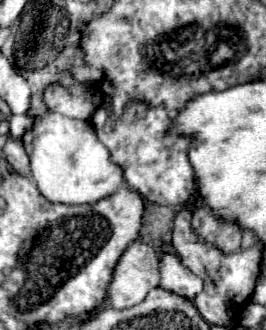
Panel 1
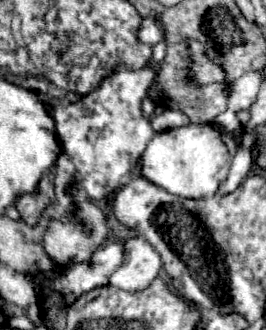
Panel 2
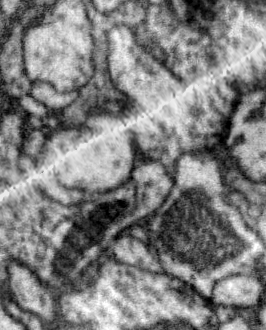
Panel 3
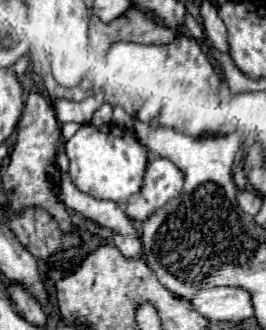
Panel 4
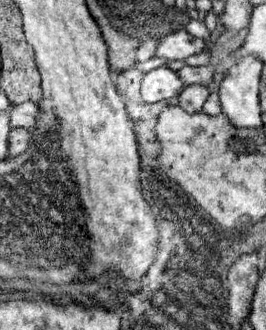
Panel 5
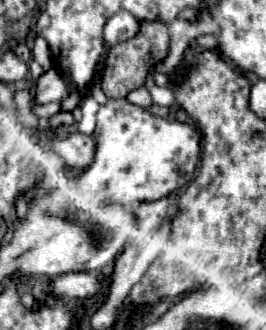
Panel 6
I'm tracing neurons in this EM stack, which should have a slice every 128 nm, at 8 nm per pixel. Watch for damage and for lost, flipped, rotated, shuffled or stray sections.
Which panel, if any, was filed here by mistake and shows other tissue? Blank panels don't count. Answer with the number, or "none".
5

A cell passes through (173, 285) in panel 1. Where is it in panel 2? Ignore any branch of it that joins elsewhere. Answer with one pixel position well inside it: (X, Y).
(81, 279)

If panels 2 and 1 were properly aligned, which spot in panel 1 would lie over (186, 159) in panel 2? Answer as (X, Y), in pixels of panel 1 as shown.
(82, 161)

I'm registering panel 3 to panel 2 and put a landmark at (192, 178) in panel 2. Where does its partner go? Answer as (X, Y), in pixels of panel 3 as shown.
(80, 172)

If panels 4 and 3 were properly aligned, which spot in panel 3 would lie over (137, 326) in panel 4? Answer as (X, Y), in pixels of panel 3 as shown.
(138, 321)

